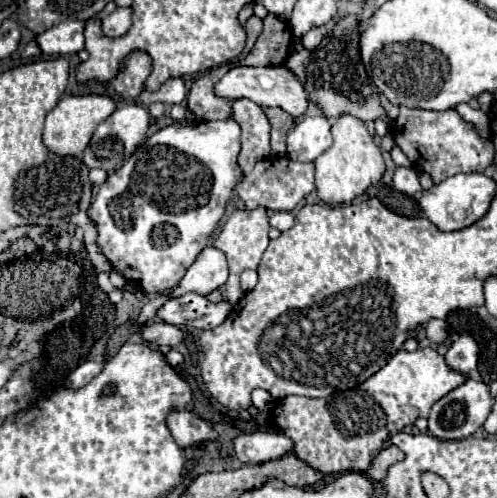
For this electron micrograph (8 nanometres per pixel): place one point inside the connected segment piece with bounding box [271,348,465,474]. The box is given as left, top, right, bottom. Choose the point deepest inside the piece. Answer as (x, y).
(344, 432)

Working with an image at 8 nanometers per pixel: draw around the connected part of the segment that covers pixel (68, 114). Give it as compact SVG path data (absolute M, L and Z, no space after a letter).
M87 94L87 96L63 96L61 102L47 114L45 130L43 130L43 144L49 152L57 156L75 156L81 158L85 146L89 144L93 130L113 114L115 102L109 96Z

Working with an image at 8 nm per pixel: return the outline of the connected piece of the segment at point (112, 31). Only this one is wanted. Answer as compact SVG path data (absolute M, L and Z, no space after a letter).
M117 8L107 18L103 18L105 28L107 28L107 36L111 36L111 38L123 36L131 26L131 16L133 16L131 8Z

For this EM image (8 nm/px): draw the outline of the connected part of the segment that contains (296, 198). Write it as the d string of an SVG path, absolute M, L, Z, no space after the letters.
M271 156L255 164L255 168L243 176L241 184L237 184L237 194L243 200L247 210L253 210L257 206L263 206L267 210L293 210L309 192L315 190L315 166L313 164L303 164L303 162L293 162L287 156Z

